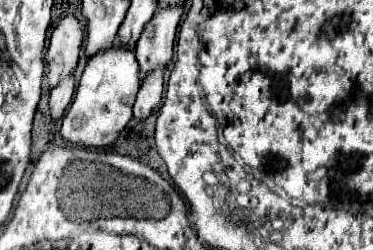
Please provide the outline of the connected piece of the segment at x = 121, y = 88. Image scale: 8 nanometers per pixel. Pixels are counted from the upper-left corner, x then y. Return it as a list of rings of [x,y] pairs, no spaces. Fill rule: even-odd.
[[[116,42],[112,48],[98,50],[98,54],[88,60],[80,84],[76,88],[72,106],[62,120],[60,134],[64,136],[64,140],[86,148],[110,146],[132,118],[136,90],[140,88],[138,74],[140,66],[134,50],[124,48],[120,42]]]

